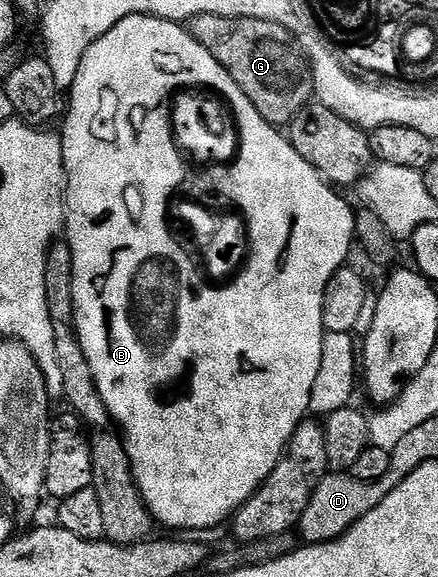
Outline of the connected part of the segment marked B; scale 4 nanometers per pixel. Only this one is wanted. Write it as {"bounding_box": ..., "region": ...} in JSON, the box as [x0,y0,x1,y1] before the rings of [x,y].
{"bounding_box":[60,16,356,534],"region":[[[129,16],[108,34],[101,36],[84,54],[82,61],[78,63],[76,78],[72,86],[68,89],[70,96],[70,109],[65,109],[64,116],[67,116],[66,125],[60,128],[62,137],[62,153],[64,154],[64,166],[66,167],[66,227],[64,229],[64,240],[70,250],[70,281],[72,282],[72,302],[74,303],[74,329],[78,332],[78,341],[84,350],[84,358],[92,370],[92,378],[96,382],[96,390],[104,402],[104,406],[110,412],[110,419],[116,425],[120,433],[120,439],[126,447],[126,454],[130,459],[130,469],[134,471],[134,483],[142,491],[144,502],[148,506],[151,517],[158,520],[166,528],[183,528],[183,533],[194,534],[197,528],[214,528],[217,524],[222,524],[231,519],[238,511],[244,501],[250,499],[250,495],[257,490],[272,474],[272,470],[278,465],[278,459],[286,451],[288,442],[302,421],[307,419],[310,412],[310,395],[312,385],[316,382],[316,373],[320,371],[320,350],[322,349],[322,338],[324,329],[322,327],[322,311],[324,310],[324,290],[332,278],[347,263],[350,256],[350,247],[353,249],[356,244],[354,235],[355,209],[350,209],[350,204],[342,196],[337,196],[335,189],[327,184],[326,179],[318,173],[311,164],[304,162],[300,154],[290,145],[289,139],[282,136],[277,127],[269,124],[252,106],[248,94],[232,82],[232,74],[196,42],[196,38],[181,23],[172,20],[161,20],[159,16]]]}

